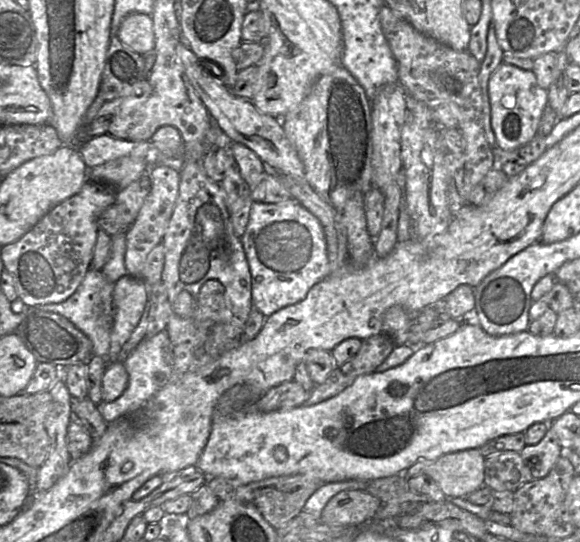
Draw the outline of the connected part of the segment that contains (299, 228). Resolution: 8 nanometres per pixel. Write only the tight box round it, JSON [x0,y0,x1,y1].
[240,198,330,317]

